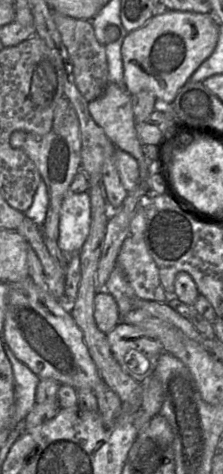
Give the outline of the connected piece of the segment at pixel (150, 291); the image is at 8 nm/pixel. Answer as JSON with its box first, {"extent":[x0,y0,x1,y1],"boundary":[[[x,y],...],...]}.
{"extent":[116,236,169,302],"boundary":[[[127,236],[122,242],[116,265],[123,270],[138,298],[155,302],[166,302],[169,299],[143,236]]]}

